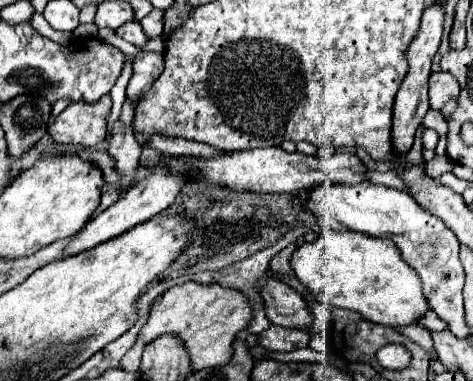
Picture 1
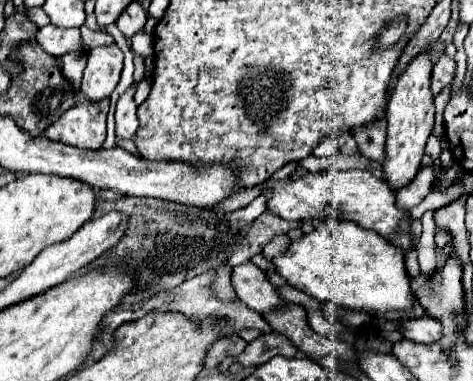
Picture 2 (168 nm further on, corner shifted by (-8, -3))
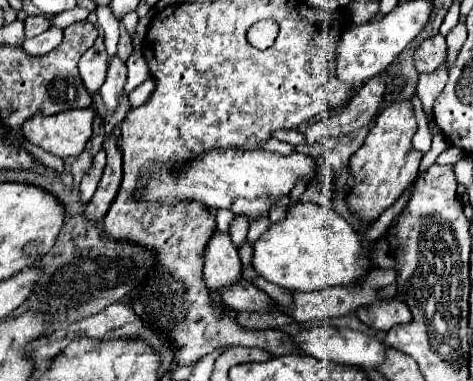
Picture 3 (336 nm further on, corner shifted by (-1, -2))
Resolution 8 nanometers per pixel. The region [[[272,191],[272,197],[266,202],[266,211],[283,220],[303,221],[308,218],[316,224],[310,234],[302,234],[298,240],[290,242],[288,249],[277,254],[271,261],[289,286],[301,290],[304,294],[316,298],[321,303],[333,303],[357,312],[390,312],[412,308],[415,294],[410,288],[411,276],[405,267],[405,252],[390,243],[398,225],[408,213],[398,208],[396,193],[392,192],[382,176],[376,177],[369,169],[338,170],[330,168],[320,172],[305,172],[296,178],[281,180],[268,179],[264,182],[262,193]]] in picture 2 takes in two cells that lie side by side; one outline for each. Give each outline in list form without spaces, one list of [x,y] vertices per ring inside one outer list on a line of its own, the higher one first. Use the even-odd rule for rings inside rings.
[[[332,167],[315,173],[306,171],[296,178],[268,179],[262,193],[267,190],[272,191],[272,197],[266,202],[266,211],[283,220],[300,222],[310,218],[316,223],[335,217],[356,222],[361,228],[378,232],[389,240],[399,228],[400,221],[408,215],[407,210],[396,206],[397,194],[392,192],[382,176],[376,177],[368,168],[338,170]]]
[[[326,218],[316,222],[310,234],[290,242],[288,249],[272,260],[276,273],[289,286],[316,298],[357,312],[390,312],[412,308],[415,294],[405,267],[405,252],[378,232],[361,228],[356,222]]]

